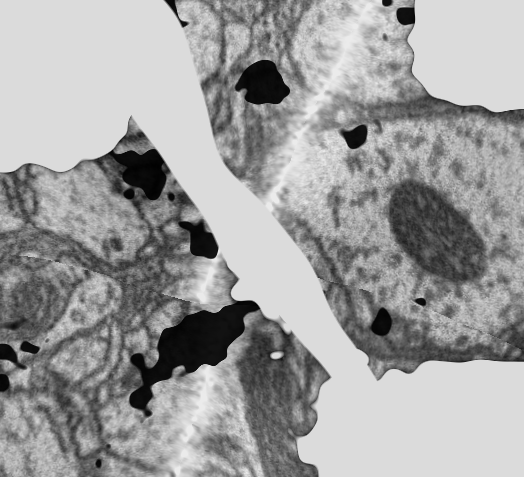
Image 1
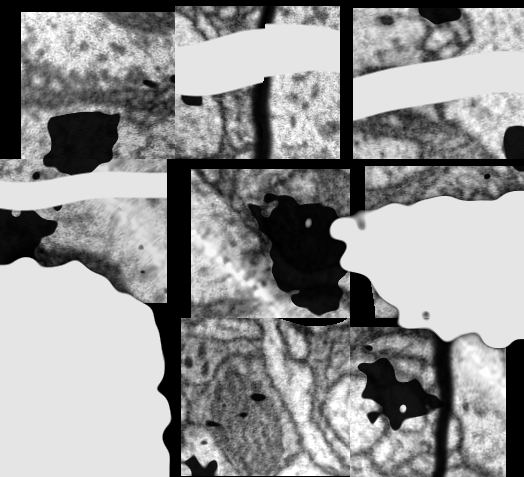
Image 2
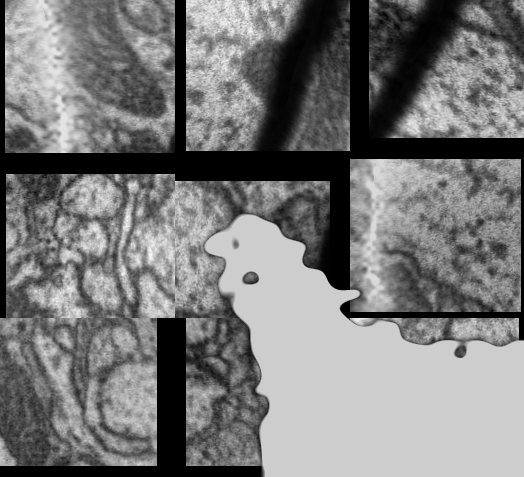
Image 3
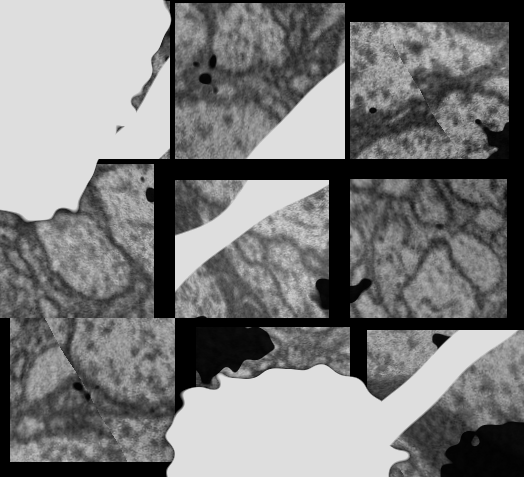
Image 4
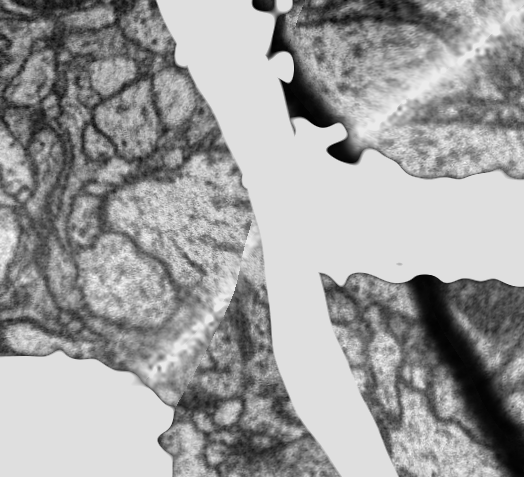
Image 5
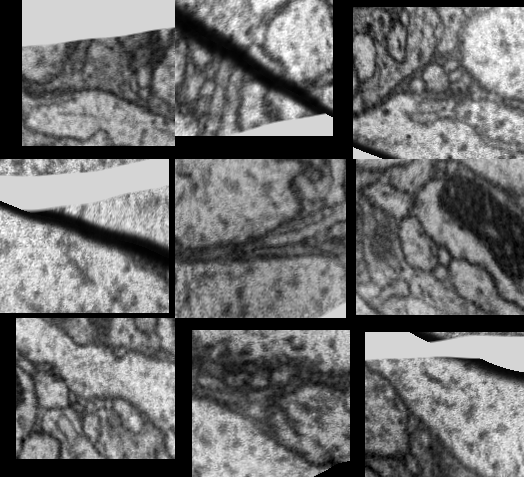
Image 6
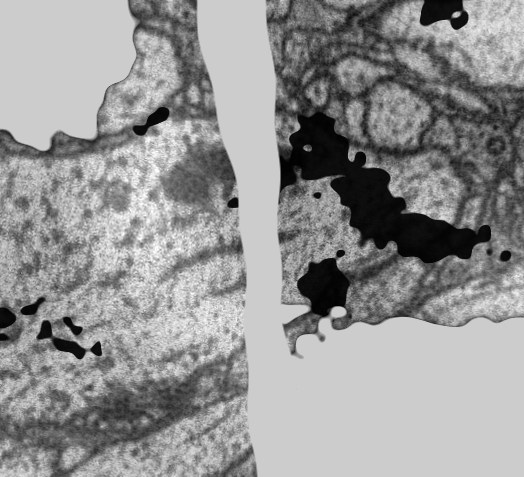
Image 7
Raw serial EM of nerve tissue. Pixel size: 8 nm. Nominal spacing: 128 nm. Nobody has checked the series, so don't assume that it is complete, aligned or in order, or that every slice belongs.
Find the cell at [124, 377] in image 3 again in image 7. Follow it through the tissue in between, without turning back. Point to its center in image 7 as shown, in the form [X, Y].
[395, 116]

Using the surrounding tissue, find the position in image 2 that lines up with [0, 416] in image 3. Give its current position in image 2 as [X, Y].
[237, 449]

